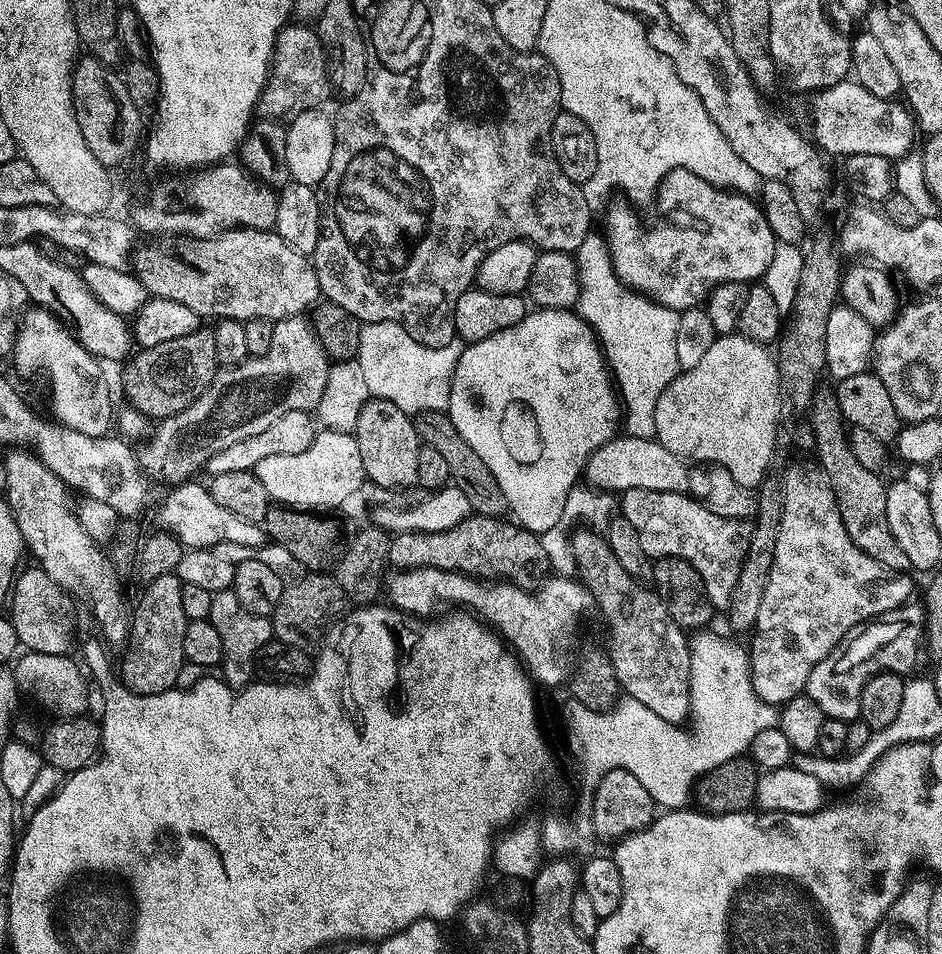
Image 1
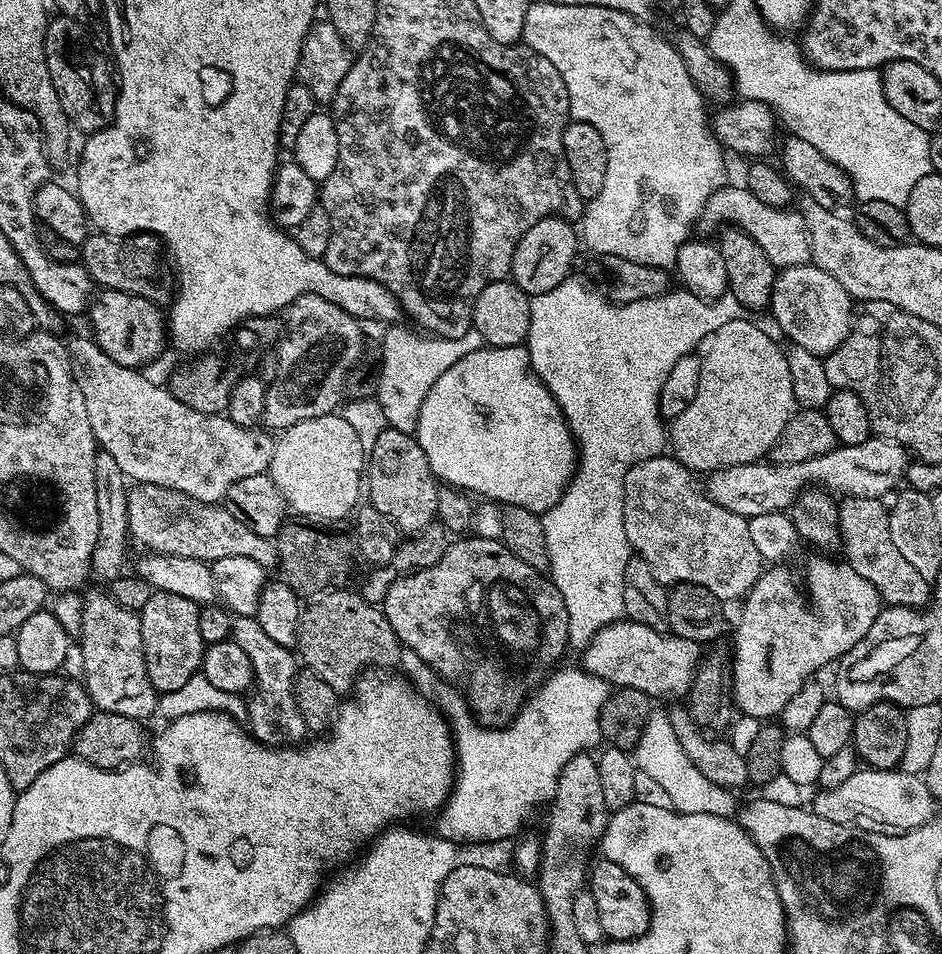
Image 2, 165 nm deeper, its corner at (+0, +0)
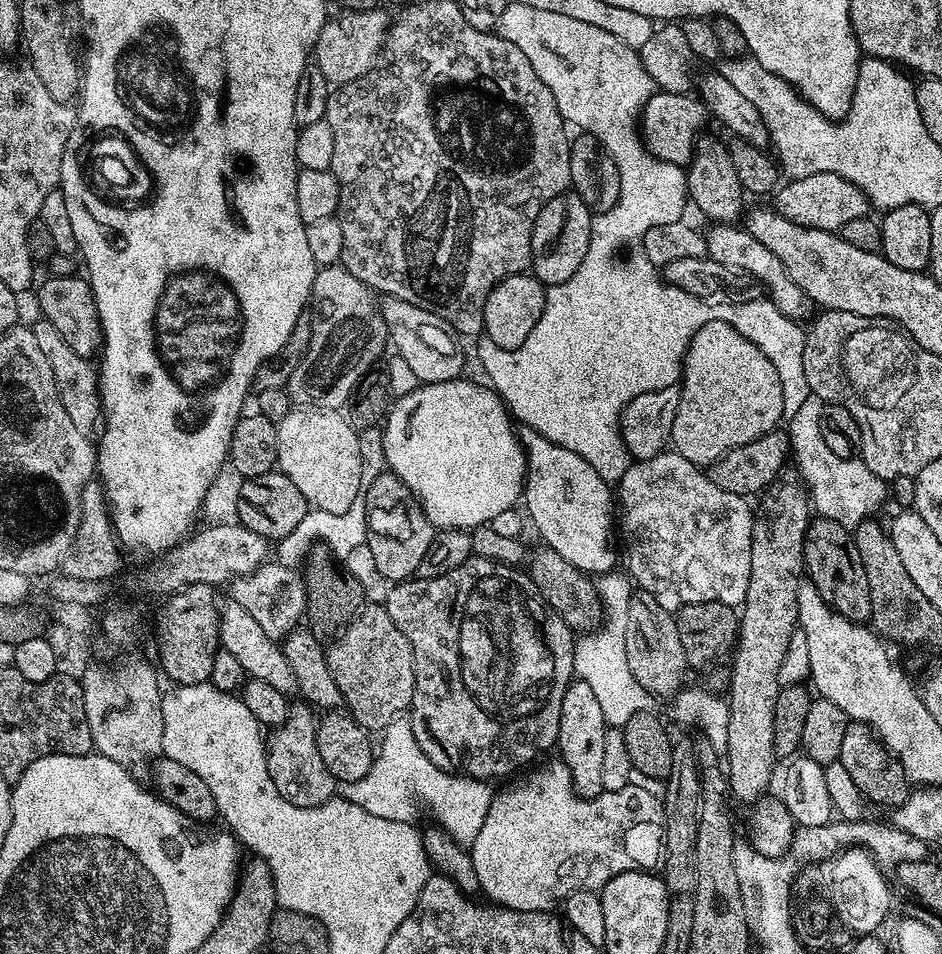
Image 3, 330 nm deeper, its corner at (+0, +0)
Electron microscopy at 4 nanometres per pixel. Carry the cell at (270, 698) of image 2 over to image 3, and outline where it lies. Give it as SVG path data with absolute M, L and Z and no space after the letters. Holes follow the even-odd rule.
M293 703L289 707L286 722L275 725L267 733L268 773L278 794L282 794L288 804L295 808L317 808L337 795L338 782L330 774L330 770L326 770L322 754L318 754L317 713L307 703L299 703Z

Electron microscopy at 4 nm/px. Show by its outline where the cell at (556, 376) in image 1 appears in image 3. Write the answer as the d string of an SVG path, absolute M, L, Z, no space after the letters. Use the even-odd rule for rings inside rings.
M461 378L459 380L447 380L446 382L434 382L433 384L421 383L412 393L399 397L388 409L386 419L382 424L384 436L384 462L400 481L412 491L413 497L424 510L424 517L432 523L433 529L462 528L471 530L480 524L491 524L497 514L502 510L510 510L517 507L524 490L524 477L526 475L526 457L524 445L521 444L517 429L514 427L513 417L510 415L504 399L496 393L495 388L487 383L475 384L472 380Z

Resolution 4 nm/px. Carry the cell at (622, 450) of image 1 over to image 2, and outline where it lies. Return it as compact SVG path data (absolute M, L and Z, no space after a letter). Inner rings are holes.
M873 435L866 442L837 446L826 454L797 464L757 462L717 468L707 473L706 494L714 502L745 518L791 509L797 496L805 491L804 480L809 480L809 485L819 486L832 494L840 492L839 494L844 496L862 496L878 500L885 495L883 492L888 492L895 486L896 479L900 480L905 475L905 468L909 463L910 453L905 445Z

